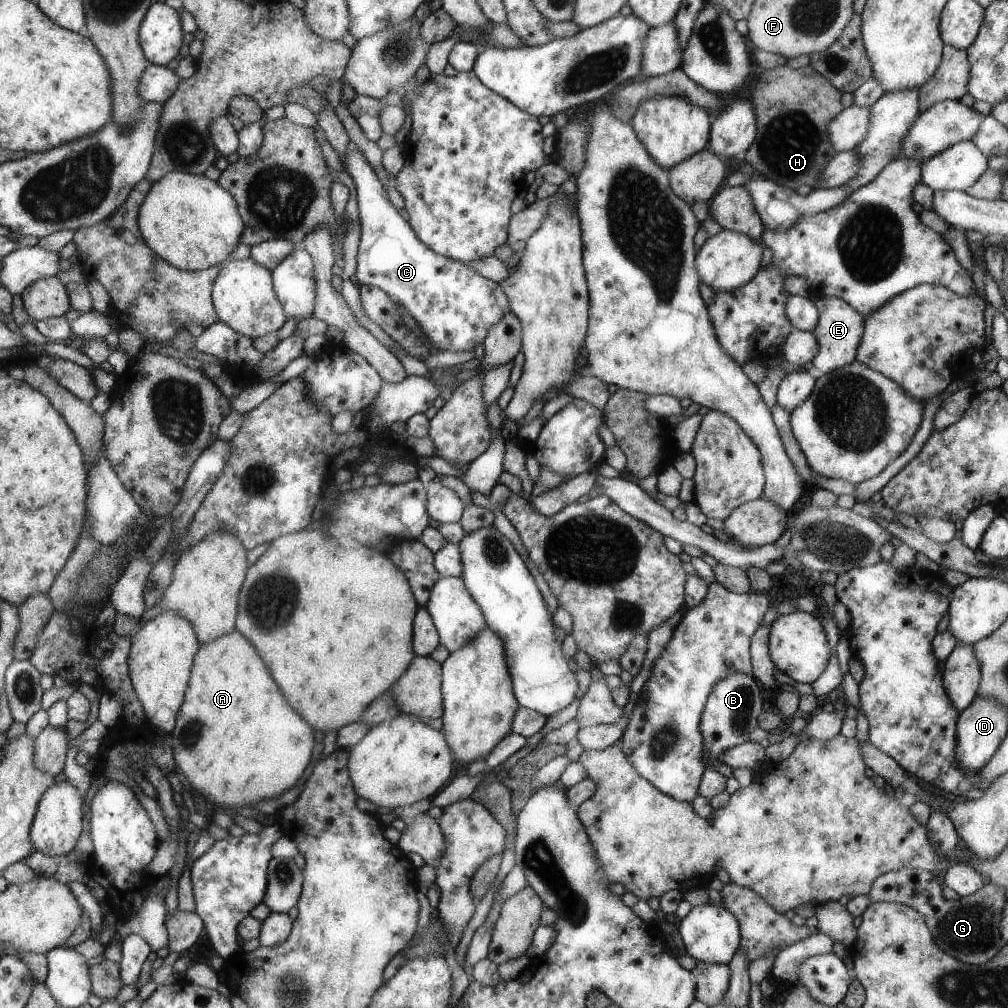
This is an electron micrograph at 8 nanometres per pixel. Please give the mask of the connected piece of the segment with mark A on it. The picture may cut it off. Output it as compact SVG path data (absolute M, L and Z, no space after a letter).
M231 631L211 644L199 645L199 656L194 658L186 698L183 699L183 708L179 709L179 720L175 720L174 727L175 732L170 732L169 737L175 772L187 787L194 788L193 791L198 791L203 799L209 799L221 808L239 808L279 796L297 782L303 768L311 760L311 728L297 712L289 708L257 652L239 632Z

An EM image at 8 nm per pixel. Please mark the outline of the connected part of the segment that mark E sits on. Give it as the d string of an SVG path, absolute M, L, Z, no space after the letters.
M821 297L815 300L814 305L818 310L818 319L811 331L815 335L818 351L811 359L811 364L825 374L854 360L859 339L862 338L863 316L850 304L835 297Z

